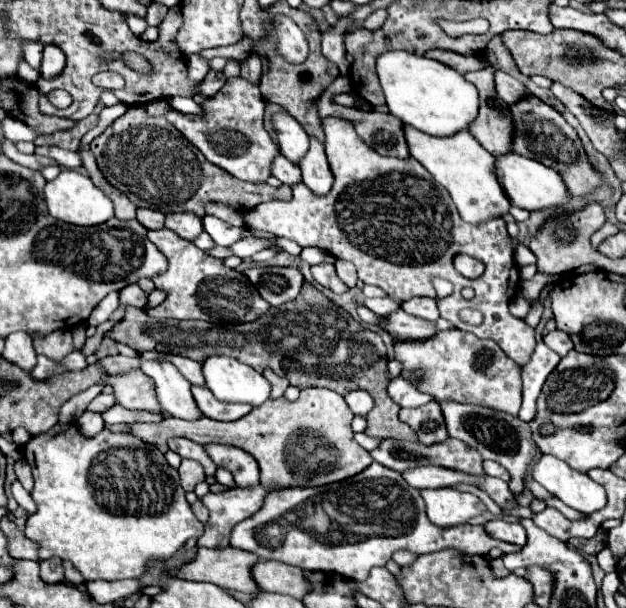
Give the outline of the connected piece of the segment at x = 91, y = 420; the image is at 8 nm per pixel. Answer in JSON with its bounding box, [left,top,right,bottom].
[78,411,104,435]

